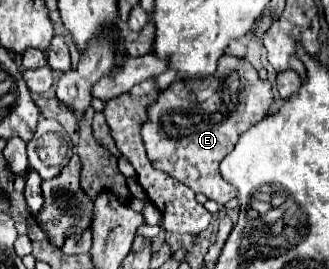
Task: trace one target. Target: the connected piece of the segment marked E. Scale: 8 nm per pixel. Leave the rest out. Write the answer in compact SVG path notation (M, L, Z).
M223 54L213 76L207 76L205 80L193 80L193 84L181 84L181 80L177 80L159 94L157 102L149 108L149 120L143 124L141 130L147 156L157 170L167 172L181 184L189 186L193 192L201 192L207 198L215 200L219 206L223 206L237 196L237 188L221 178L219 160L229 154L229 150L237 144L237 138L247 128L251 128L253 124L261 122L265 116L271 114L273 104L275 98L273 98L271 82L261 80L249 60Z

